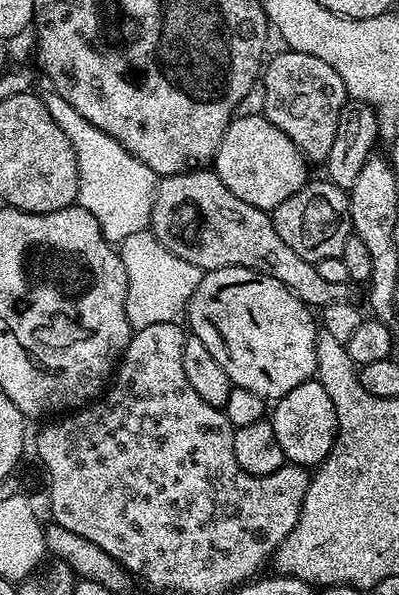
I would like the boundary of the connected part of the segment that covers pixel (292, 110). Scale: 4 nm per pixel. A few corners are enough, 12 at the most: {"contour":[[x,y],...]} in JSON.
{"contour":[[310,53],[262,71],[262,113],[309,164],[327,160],[349,98]]}

